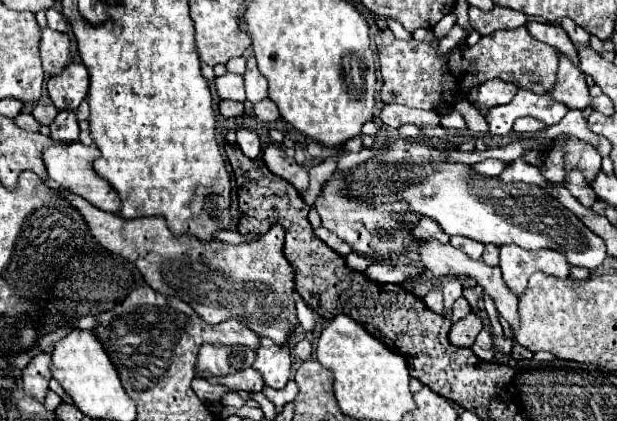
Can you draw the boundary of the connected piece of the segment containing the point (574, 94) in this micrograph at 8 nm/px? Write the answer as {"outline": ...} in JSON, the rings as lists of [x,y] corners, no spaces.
{"outline":[[[559,52],[559,70],[557,70],[557,80],[553,88],[547,92],[553,100],[565,104],[567,108],[577,108],[583,110],[591,104],[591,96],[587,90],[585,74],[581,68],[571,62],[571,58],[563,52]]]}

